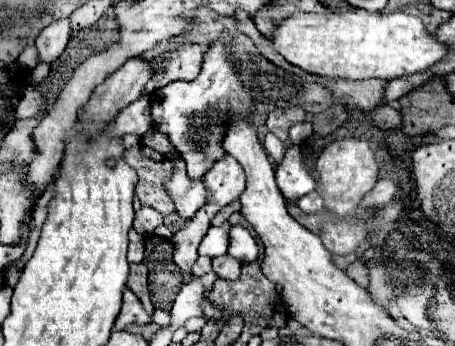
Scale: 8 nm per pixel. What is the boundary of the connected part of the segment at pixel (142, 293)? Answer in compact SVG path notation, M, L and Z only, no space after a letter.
M131 264L131 272L129 272L129 280L127 286L135 292L135 296L141 300L143 308L153 314L153 304L149 298L149 290L147 290L147 266L145 264Z

